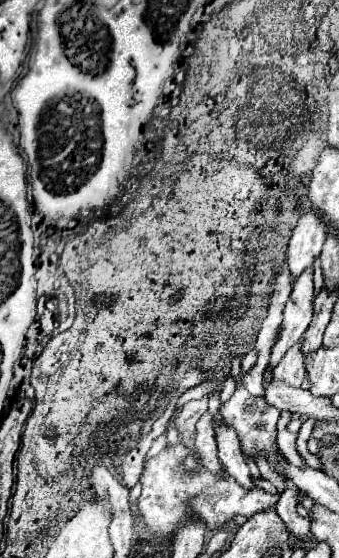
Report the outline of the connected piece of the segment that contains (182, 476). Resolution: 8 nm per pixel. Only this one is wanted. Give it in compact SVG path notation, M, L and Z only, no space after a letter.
M177 443L175 447L167 447L157 457L149 459L145 463L143 475L141 475L141 497L139 497L139 513L143 517L143 523L149 531L153 531L157 537L165 539L177 533L179 525L185 519L187 509L191 509L195 515L205 519L207 529L215 531L225 521L229 521L233 515L251 517L261 511L269 511L275 507L279 495L269 495L263 489L243 489L231 475L223 473L223 477L215 477L209 471L201 469L199 473L187 473L181 465L181 459L185 455L195 455L193 449L187 449L183 443Z

